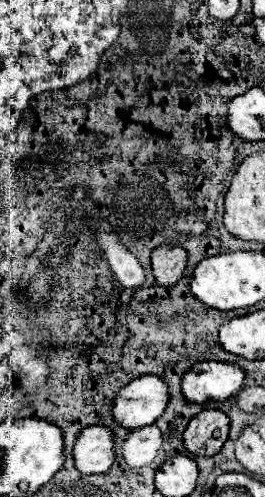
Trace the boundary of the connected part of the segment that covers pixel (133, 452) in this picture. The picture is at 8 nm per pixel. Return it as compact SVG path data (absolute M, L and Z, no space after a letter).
M155 425L139 427L131 431L121 447L123 459L129 467L145 467L149 465L163 445L163 435Z

